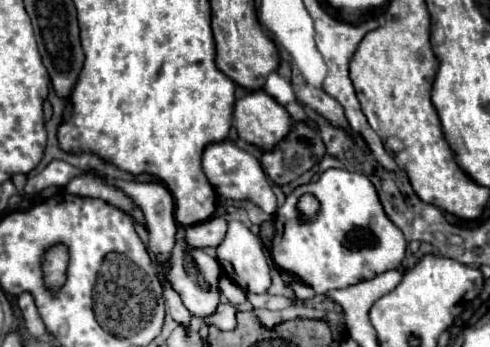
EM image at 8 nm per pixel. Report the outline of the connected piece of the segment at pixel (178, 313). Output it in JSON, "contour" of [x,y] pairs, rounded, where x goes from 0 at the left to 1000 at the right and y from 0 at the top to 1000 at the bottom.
{"contour":[[[341,816],[341,833],[337,833],[337,862],[341,862],[341,885],[345,885],[345,902],[349,914],[373,937],[378,948],[386,948],[386,931],[390,931],[390,902],[378,890],[369,856],[349,833],[349,821]]]}

